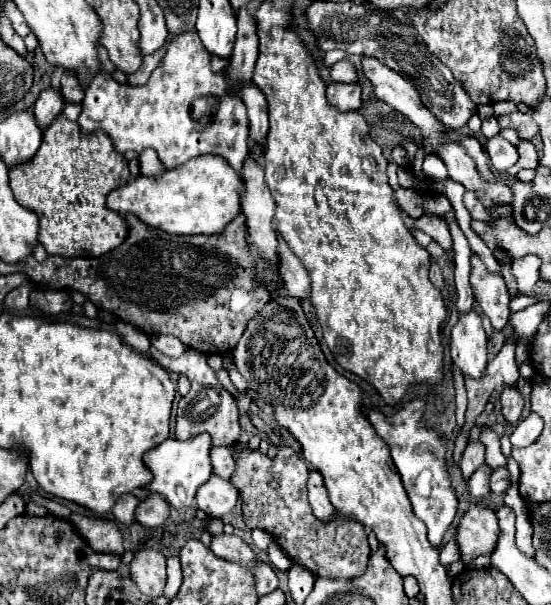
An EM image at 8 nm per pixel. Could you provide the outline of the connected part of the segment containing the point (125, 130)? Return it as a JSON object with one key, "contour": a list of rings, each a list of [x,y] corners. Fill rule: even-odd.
{"contour":[[[195,31],[179,35],[167,49],[167,55],[163,57],[163,63],[151,73],[147,85],[143,87],[129,87],[121,85],[111,75],[97,75],[93,83],[89,85],[85,99],[81,103],[81,115],[77,119],[83,133],[93,133],[97,129],[103,129],[111,141],[115,151],[143,151],[147,147],[153,147],[161,159],[161,163],[167,169],[179,167],[187,163],[189,159],[205,153],[215,153],[225,157],[235,171],[241,171],[245,157],[249,155],[249,119],[245,111],[245,103],[237,95],[237,91],[231,91],[231,83],[227,83],[227,73],[213,73],[209,55],[199,43],[199,35]],[[201,97],[217,97],[207,107],[199,107]]]}

